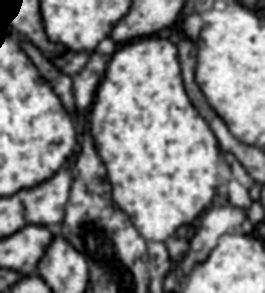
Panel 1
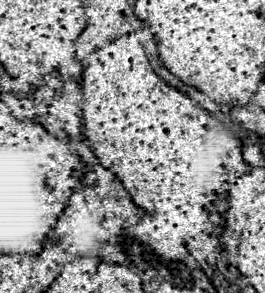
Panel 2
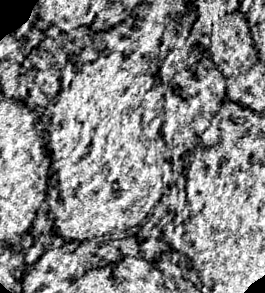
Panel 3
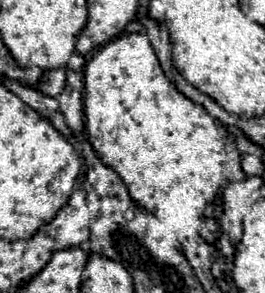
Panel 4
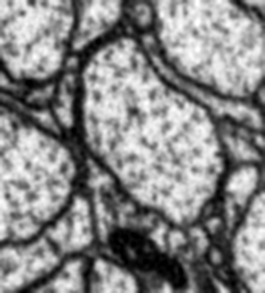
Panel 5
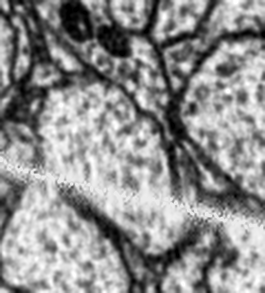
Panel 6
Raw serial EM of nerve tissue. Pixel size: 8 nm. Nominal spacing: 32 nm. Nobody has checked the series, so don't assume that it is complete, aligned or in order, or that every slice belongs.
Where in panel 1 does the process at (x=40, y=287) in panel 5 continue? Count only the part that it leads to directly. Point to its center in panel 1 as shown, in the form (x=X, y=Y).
(x=21, y=253)

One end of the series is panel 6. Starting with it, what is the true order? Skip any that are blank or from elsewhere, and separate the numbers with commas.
6, 3, 2, 4, 1, 5

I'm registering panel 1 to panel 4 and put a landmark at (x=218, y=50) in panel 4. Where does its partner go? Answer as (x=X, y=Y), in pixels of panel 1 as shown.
(x=245, y=79)

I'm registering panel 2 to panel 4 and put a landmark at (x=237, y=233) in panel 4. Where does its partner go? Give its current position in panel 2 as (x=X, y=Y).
(x=240, y=225)

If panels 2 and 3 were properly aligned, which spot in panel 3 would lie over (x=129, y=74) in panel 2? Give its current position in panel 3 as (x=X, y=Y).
(x=83, y=208)

